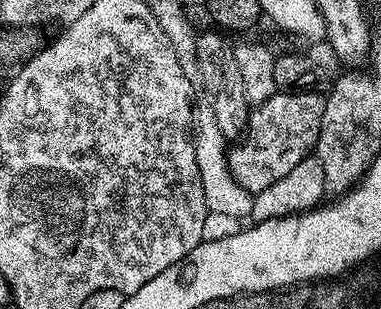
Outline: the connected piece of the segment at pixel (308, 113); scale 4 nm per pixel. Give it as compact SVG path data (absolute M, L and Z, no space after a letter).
M277 91L272 97L265 97L260 105L248 114L248 127L235 142L236 145L227 150L229 171L234 179L246 191L253 195L266 191L270 183L278 183L282 175L287 175L293 167L298 167L302 159L306 159L316 148L316 140L322 131L322 115L324 114L324 97L304 91Z

